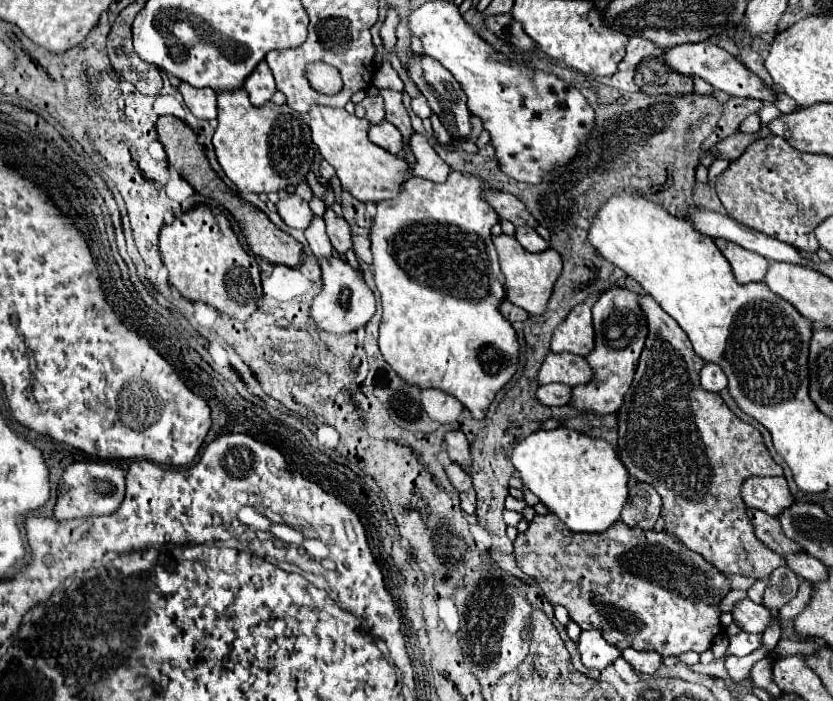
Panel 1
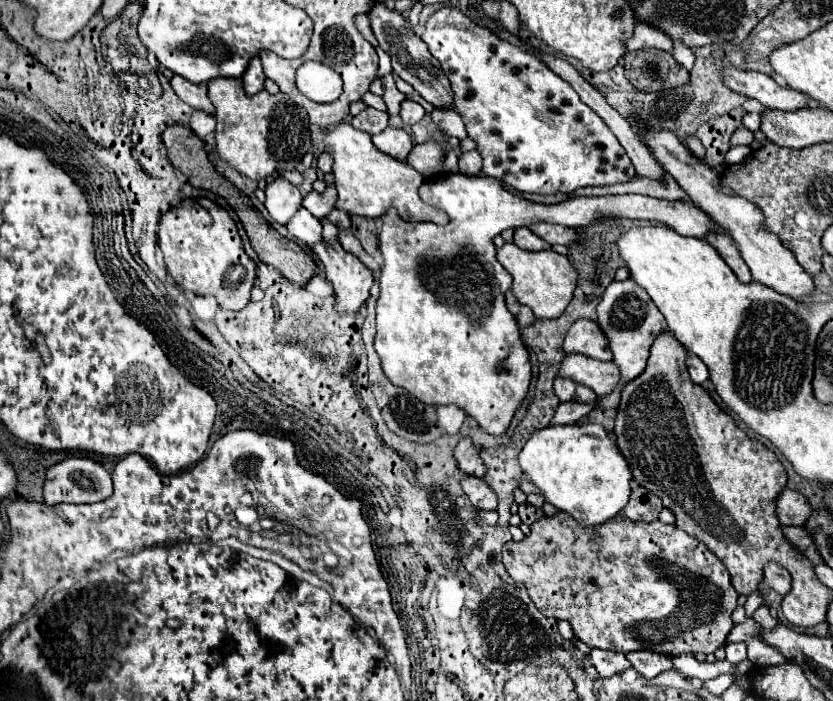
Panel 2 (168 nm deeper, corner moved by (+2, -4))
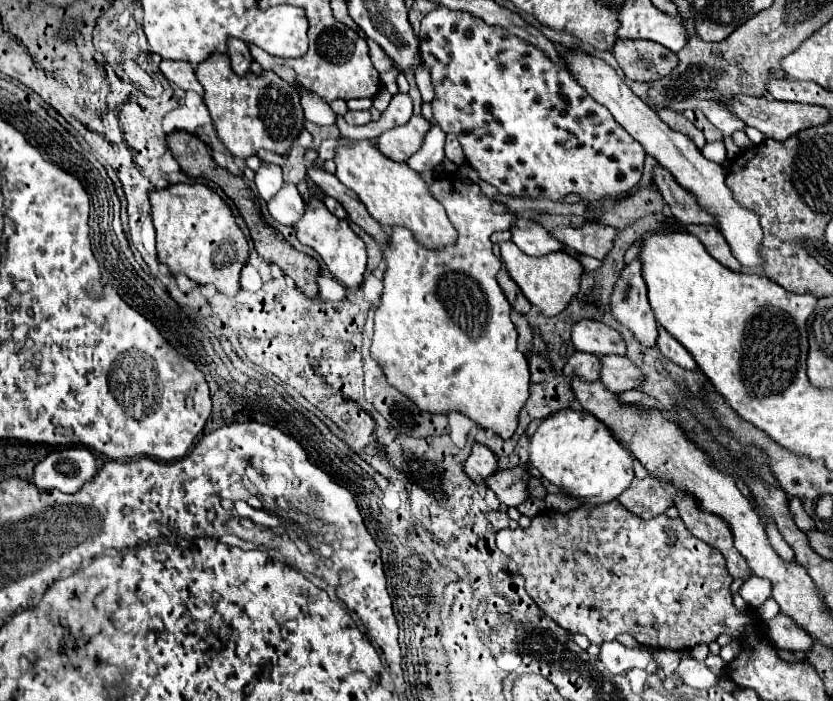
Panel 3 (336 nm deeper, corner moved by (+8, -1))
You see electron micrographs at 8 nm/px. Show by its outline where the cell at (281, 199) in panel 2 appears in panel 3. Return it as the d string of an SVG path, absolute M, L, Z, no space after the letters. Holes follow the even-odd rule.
M263 163L255 171L255 185L259 189L261 199L269 201L281 187L283 187L283 177L281 177L281 167L273 163Z

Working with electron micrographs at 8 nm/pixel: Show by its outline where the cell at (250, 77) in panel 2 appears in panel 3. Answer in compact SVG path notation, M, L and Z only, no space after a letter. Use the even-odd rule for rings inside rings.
M229 37L229 45L227 45L227 55L231 59L231 69L237 75L245 75L249 71L249 65L253 61L249 47L245 41L237 41L235 37Z

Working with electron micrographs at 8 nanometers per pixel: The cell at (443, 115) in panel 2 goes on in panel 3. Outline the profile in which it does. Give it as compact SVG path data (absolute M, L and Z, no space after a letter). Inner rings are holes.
M419 63L419 65L413 69L413 73L415 73L415 81L417 81L417 87L419 87L419 91L421 91L423 101L431 101L431 99L433 99L433 85L431 85L431 77L429 77L427 69L423 67L423 63Z

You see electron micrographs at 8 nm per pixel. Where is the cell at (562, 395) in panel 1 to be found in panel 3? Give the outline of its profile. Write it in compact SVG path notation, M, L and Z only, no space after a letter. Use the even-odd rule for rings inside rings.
M575 351L565 369L563 369L563 375L565 377L581 377L583 381L595 381L599 377L599 371L601 371L601 359L599 355L593 355L593 353L581 353L581 351Z

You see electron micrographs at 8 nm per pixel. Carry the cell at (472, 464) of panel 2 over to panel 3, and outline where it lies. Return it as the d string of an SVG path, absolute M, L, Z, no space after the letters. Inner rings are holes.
M475 443L473 451L467 457L467 461L463 463L463 467L465 467L465 473L477 485L485 485L485 477L489 477L497 471L497 455L489 447Z

